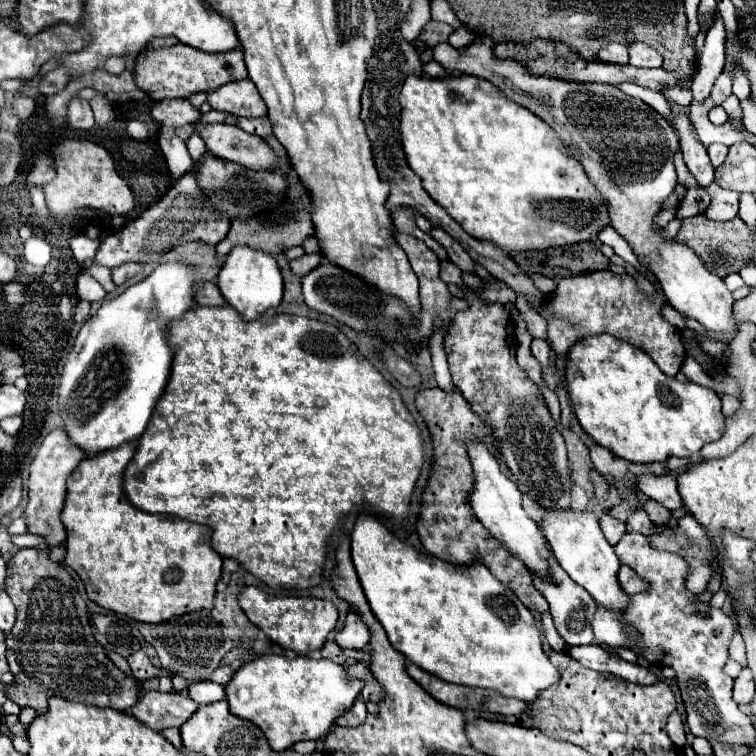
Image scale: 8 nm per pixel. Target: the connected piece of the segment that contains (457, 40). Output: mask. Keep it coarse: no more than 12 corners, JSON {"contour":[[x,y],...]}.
{"contour":[[466,27],[450,35],[450,45],[462,49],[470,45],[474,35]]}

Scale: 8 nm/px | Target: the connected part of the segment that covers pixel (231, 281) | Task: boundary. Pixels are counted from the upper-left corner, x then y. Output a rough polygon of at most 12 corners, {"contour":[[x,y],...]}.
{"contour":[[234,247],[218,289],[244,321],[282,301],[268,253]]}

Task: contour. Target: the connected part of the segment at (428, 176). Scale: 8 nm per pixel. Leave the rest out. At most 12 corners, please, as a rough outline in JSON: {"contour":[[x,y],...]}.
{"contour":[[472,75],[408,77],[428,195],[504,253],[608,211],[550,127]]}

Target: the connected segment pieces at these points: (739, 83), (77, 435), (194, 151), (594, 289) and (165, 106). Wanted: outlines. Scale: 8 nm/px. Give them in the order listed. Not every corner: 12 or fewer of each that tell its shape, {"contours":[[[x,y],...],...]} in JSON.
{"contours":[[[728,63],[734,77],[734,95],[740,101],[750,99],[750,81],[740,69]],[[156,267],[82,325],[58,411],[88,457],[144,433],[192,267]],[[200,135],[186,139],[188,153],[198,161],[206,153],[206,145]],[[632,275],[562,277],[548,337],[610,333],[646,351],[666,375],[684,363],[680,331]],[[188,99],[152,105],[152,119],[166,127],[196,123],[202,111]]]}

